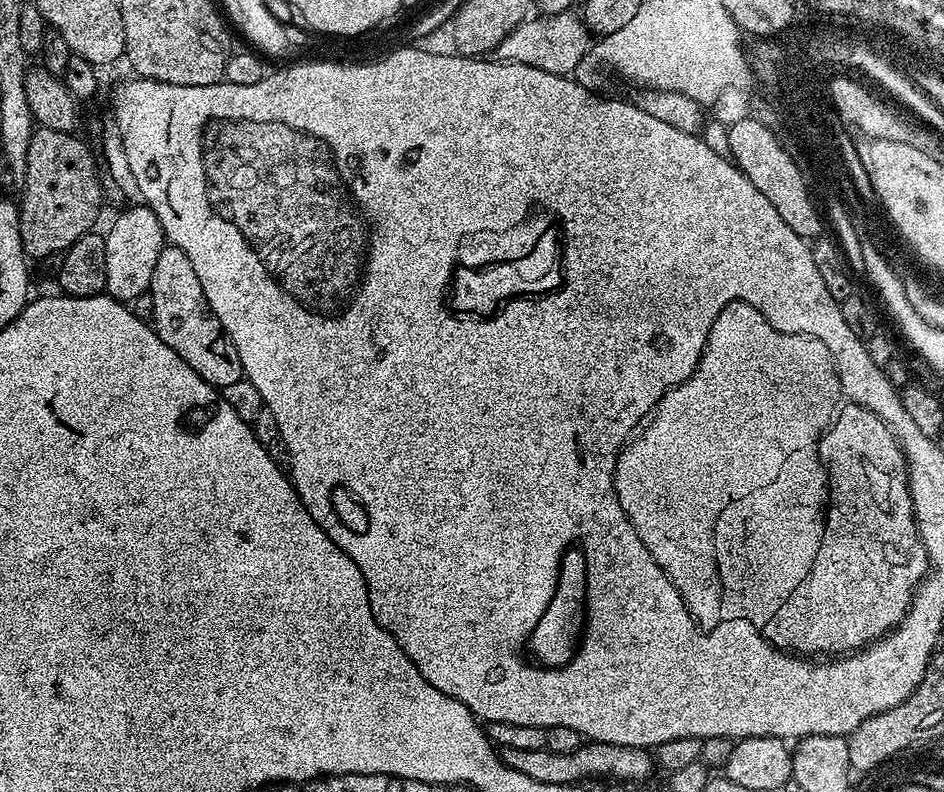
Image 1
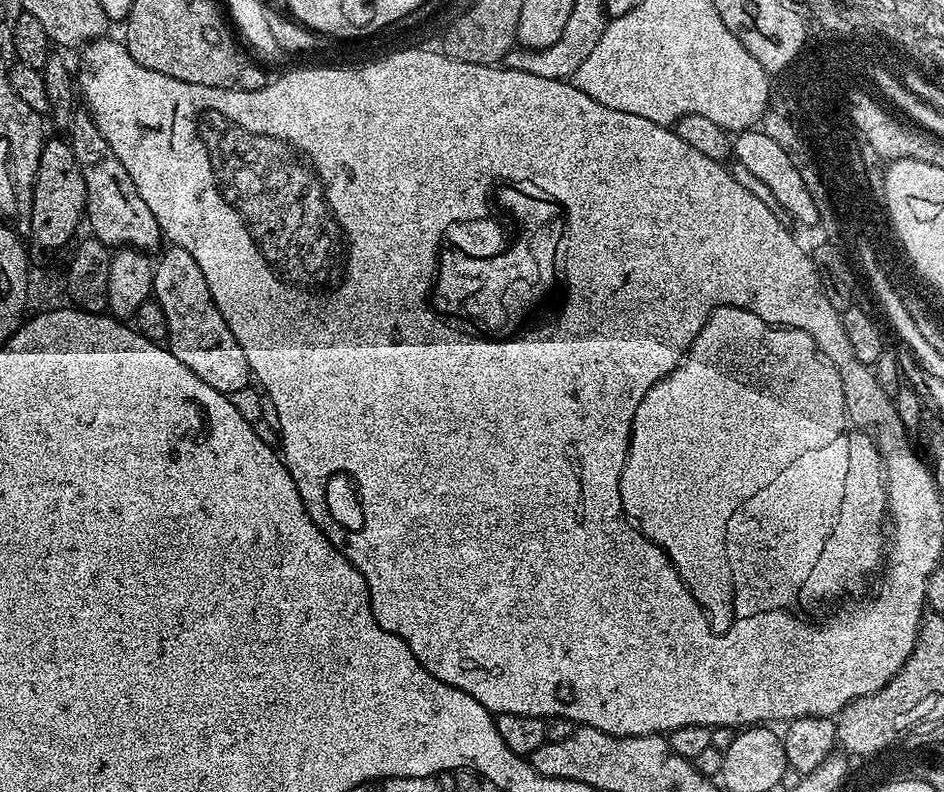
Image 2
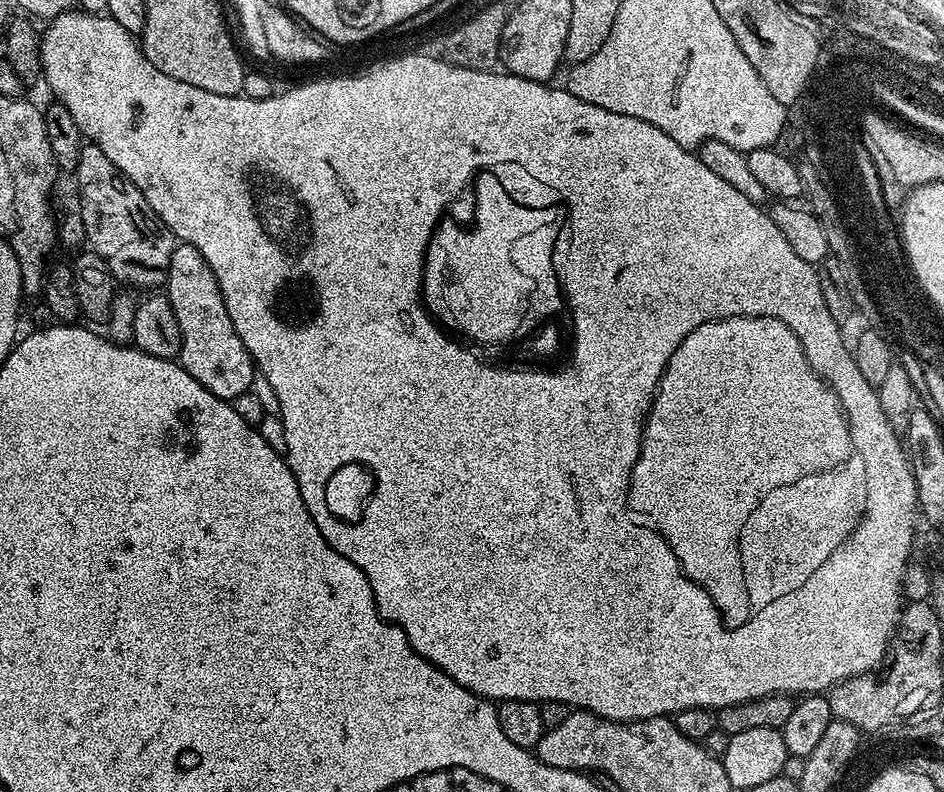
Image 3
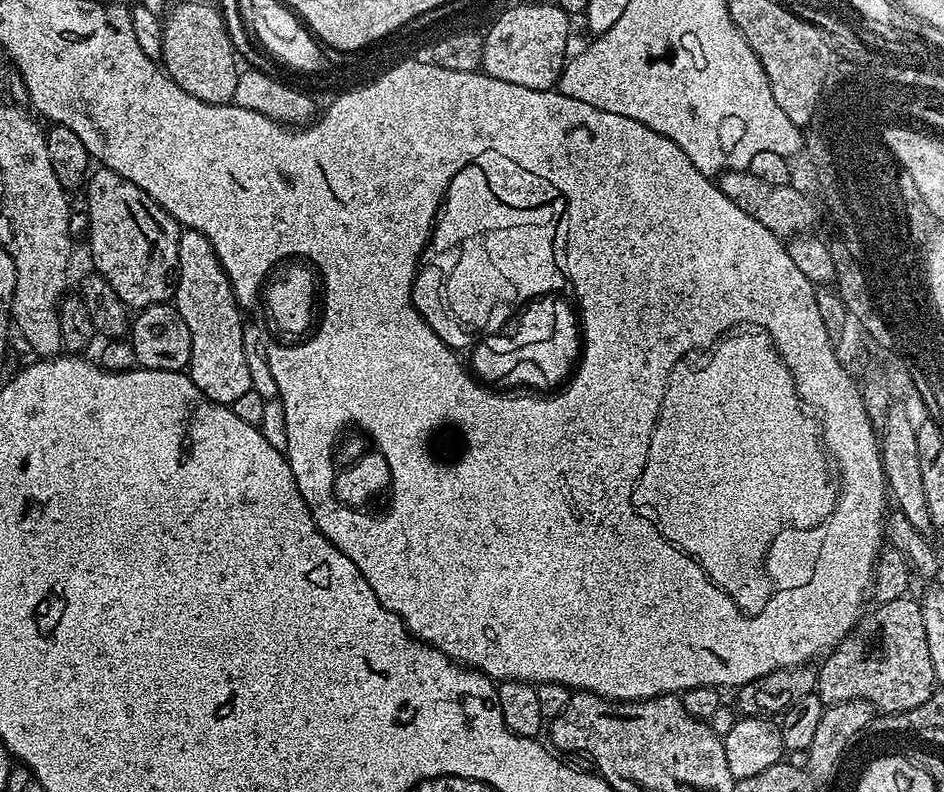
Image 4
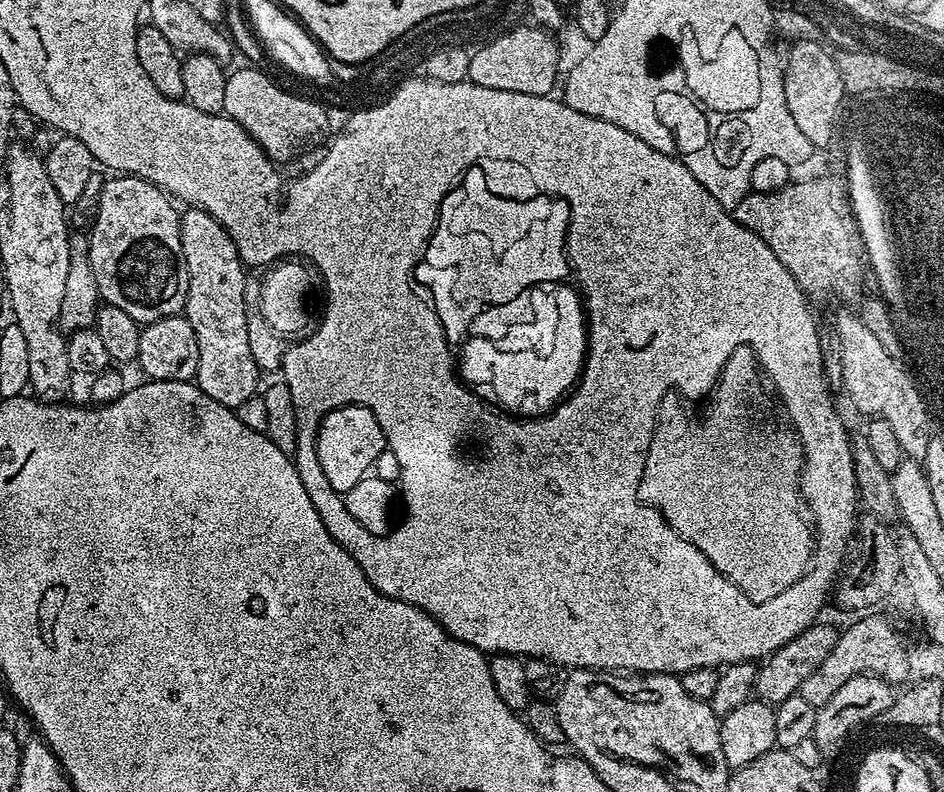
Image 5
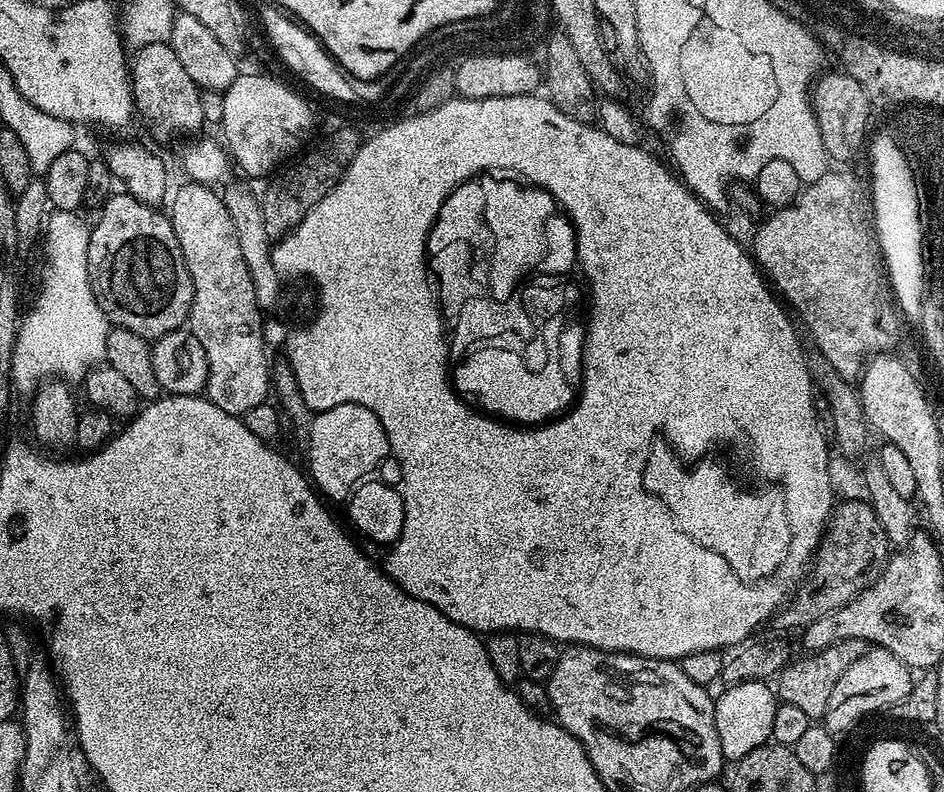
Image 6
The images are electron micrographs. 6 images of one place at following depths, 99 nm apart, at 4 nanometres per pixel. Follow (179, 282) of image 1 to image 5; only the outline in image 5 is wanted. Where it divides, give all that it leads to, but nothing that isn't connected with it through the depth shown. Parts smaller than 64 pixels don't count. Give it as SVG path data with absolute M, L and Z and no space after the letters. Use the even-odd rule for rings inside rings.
M189 207L180 218L180 241L188 271L188 293L182 315L194 326L198 338L195 383L214 402L235 410L246 398L257 395L262 371L255 364L247 333L243 302L246 265L240 261L230 234L203 208Z

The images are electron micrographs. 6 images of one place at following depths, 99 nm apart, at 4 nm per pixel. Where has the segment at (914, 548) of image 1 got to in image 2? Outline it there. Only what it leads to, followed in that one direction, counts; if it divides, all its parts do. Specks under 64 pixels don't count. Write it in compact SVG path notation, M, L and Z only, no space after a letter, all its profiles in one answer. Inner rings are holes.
M863 430L853 433L848 436L850 460L846 465L846 486L842 510L838 510L838 522L834 522L830 538L826 538L822 558L818 558L814 570L810 570L810 578L806 578L800 591L799 597L808 602L822 602L832 596L858 591L864 580L881 571L886 560L884 524L886 528L888 493L884 461L869 433Z

